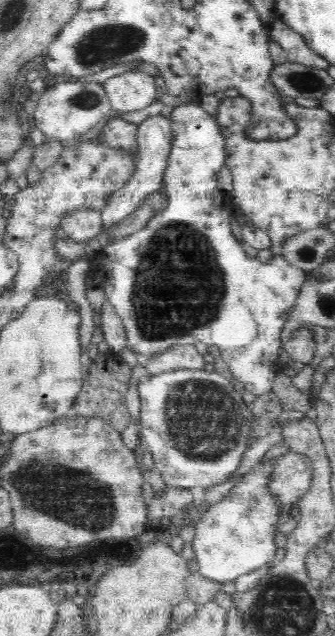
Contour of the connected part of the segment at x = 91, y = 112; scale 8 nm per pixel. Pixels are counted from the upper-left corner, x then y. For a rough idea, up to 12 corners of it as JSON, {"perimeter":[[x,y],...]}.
{"perimeter":[[61,82],[40,96],[35,126],[78,139],[111,110],[103,84]]}

